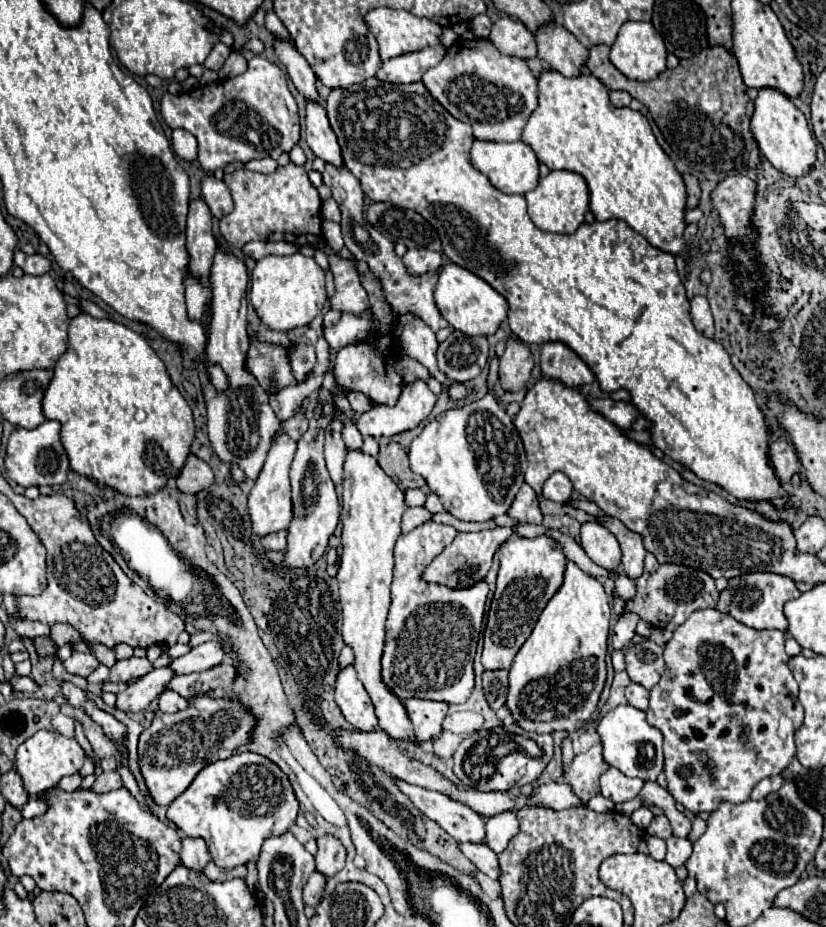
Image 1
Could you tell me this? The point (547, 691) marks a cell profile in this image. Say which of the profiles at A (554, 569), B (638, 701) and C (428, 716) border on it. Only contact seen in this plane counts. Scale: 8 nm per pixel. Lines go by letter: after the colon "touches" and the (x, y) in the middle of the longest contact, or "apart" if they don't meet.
A: touches (539, 614)
B: apart
C: apart

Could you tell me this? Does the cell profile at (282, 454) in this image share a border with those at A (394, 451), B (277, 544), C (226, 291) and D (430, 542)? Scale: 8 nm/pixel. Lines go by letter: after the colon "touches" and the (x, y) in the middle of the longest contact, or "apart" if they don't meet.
A: apart
B: touches (274, 531)
C: touches (267, 454)
D: apart

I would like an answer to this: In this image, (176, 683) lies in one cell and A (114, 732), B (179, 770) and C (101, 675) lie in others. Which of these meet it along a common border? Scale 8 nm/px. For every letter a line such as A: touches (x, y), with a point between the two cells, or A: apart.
A: apart
B: touches (198, 696)
C: apart

